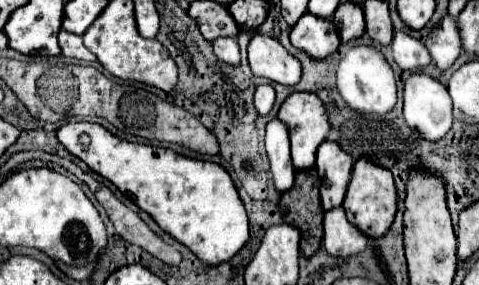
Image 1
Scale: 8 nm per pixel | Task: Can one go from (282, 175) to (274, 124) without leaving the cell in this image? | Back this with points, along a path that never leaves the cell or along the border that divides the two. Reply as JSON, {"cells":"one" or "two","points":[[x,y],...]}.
{"cells":"one","points":[[281,150]]}

